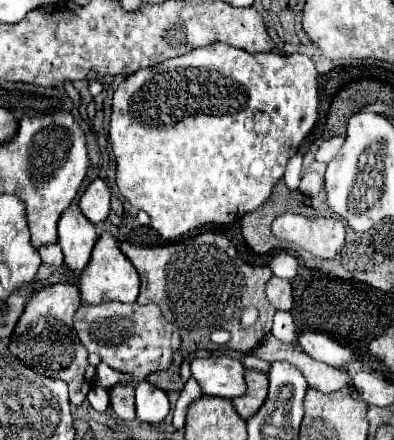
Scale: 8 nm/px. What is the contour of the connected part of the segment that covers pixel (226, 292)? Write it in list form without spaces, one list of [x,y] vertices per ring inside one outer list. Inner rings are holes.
[[[203,232],[195,238],[179,240],[165,246],[133,246],[129,242],[119,244],[121,252],[131,260],[141,278],[139,304],[157,304],[165,318],[173,322],[183,338],[179,356],[183,352],[195,352],[201,348],[213,348],[209,334],[217,328],[231,332],[229,348],[251,352],[269,332],[275,308],[265,296],[265,284],[273,276],[267,266],[255,268],[245,264],[231,240],[223,234]],[[245,306],[257,306],[259,320],[253,328],[245,330],[239,326],[239,312]]]

